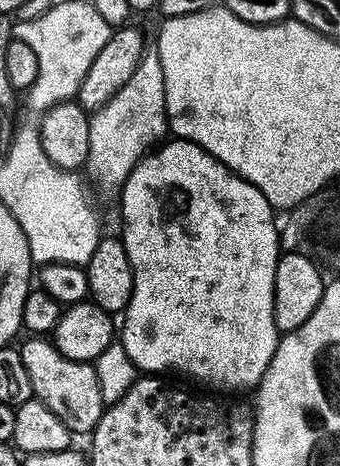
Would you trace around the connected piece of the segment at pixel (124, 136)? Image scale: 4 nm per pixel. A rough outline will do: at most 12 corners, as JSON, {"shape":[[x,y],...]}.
{"shape":[[162,62],[90,115],[86,177],[114,193],[169,130]]}

